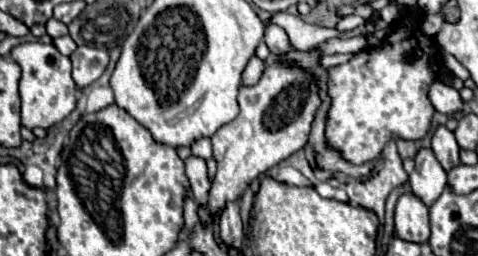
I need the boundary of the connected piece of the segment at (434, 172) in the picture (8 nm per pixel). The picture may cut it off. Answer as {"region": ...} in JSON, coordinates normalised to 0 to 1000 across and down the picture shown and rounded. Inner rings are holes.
{"region":[[[881,578],[868,609],[868,672],[856,688],[864,758],[902,805],[935,727],[935,672],[918,648],[897,578]]]}

